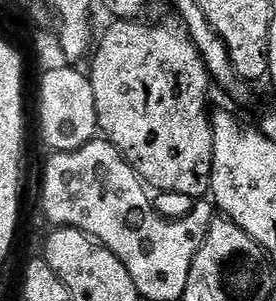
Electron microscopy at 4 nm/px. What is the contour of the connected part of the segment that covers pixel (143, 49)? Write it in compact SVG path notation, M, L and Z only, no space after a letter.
M171 18L171 20L164 21L163 24L142 23L138 20L118 20L114 22L114 25L103 34L102 41L99 44L97 41L96 47L93 49L92 59L89 61L89 64L91 64L90 68L88 67L88 75L92 94L96 98L96 118L98 119L99 133L109 140L112 146L116 146L116 150L120 150L120 154L134 167L143 184L149 186L155 193L157 193L156 191L171 192L174 196L205 197L210 190L212 158L214 157L214 135L210 125L212 112L211 109L206 109L206 99L210 96L210 88L212 89L210 72L204 66L204 58L200 58L192 38L186 33L185 26L177 19Z

